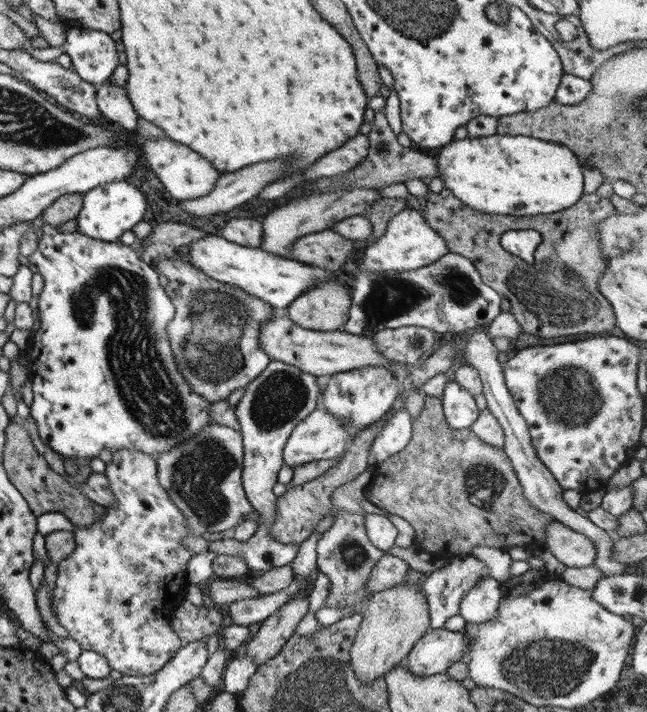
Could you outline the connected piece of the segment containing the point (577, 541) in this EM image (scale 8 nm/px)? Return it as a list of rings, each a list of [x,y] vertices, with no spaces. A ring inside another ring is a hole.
[[[550,521],[545,528],[545,546],[570,568],[584,568],[595,564],[597,553],[594,541],[558,521]]]

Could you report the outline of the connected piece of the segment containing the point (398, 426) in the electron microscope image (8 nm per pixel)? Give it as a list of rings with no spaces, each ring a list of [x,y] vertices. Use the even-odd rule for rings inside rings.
[[[404,407],[396,409],[386,426],[378,433],[378,437],[374,439],[368,455],[369,464],[377,466],[392,455],[406,449],[412,437],[412,426],[413,420],[408,411]]]

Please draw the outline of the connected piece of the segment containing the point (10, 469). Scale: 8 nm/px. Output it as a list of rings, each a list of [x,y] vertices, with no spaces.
[[[20,420],[11,421],[5,432],[4,468],[10,482],[20,491],[36,516],[56,511],[66,516],[74,525],[90,526],[97,518],[92,509],[92,502],[108,509],[113,507],[115,498],[108,477],[104,473],[90,473],[85,482],[73,488],[60,474],[50,469],[44,457],[36,451],[28,430],[24,428]]]

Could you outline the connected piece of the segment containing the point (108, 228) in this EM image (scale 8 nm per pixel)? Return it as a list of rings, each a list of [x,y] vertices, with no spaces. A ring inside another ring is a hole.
[[[116,180],[102,186],[98,186],[84,193],[83,207],[76,219],[78,232],[90,238],[99,238],[104,242],[118,241],[119,238],[136,226],[146,214],[148,200],[146,193],[136,185],[134,180]]]

